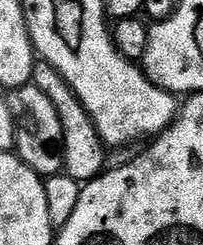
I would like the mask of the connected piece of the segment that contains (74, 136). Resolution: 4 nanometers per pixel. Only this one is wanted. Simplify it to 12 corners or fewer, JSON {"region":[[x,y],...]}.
{"region":[[50,62],[37,86],[63,124],[64,173],[82,184],[107,169],[107,147],[71,84]]}

